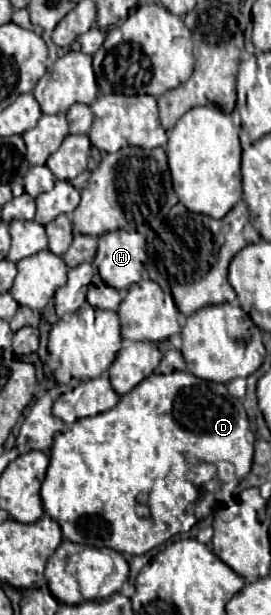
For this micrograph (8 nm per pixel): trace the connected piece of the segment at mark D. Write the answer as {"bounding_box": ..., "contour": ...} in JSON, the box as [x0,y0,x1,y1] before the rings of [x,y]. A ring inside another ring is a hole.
{"bounding_box":[42,372,254,554],"contour":[[[172,372],[172,374],[152,374],[144,382],[140,382],[132,392],[120,396],[118,404],[112,410],[106,410],[104,414],[96,414],[92,418],[80,418],[70,430],[58,432],[52,442],[50,450],[50,466],[46,472],[46,480],[42,482],[42,504],[46,514],[56,520],[62,528],[62,536],[70,542],[94,546],[94,548],[112,548],[122,554],[146,554],[148,550],[164,544],[172,536],[180,532],[188,532],[196,522],[204,520],[212,514],[212,508],[218,501],[218,494],[222,501],[232,498],[234,488],[240,484],[240,480],[250,472],[252,466],[252,454],[254,454],[254,434],[248,424],[246,410],[238,398],[232,398],[224,384],[208,382],[202,378],[196,378],[190,372]]]}

